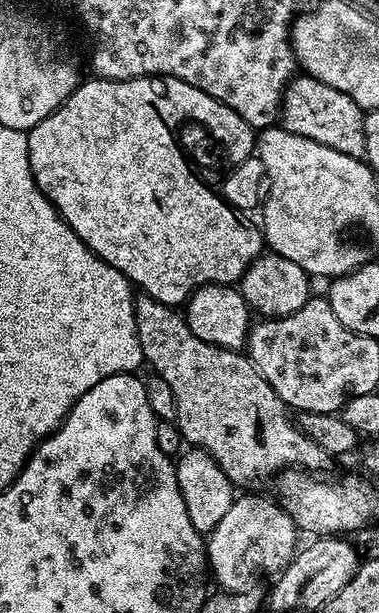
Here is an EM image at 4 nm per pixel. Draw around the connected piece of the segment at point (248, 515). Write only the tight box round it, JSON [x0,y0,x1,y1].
[205,492,300,594]

